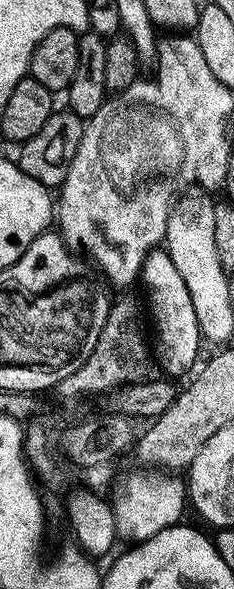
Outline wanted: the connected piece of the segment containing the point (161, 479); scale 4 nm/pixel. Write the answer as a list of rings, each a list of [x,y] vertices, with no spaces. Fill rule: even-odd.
[[[140,469],[144,471],[134,471],[118,488],[114,491],[112,506],[115,515],[115,533],[119,540],[127,539],[127,544],[137,545],[146,543],[152,537],[164,533],[169,527],[177,527],[183,522],[182,514],[188,511],[188,487],[182,483],[177,474],[167,473],[162,469]]]

